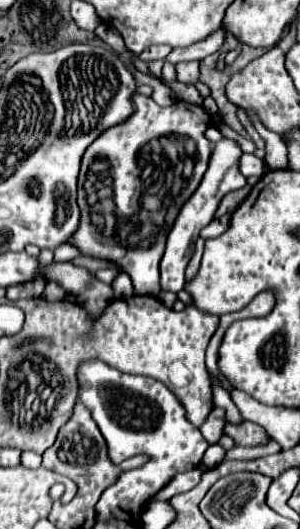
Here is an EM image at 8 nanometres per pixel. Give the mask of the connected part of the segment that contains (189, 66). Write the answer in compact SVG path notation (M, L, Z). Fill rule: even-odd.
M178 62L176 64L176 78L180 82L186 82L186 84L196 84L198 82L198 62Z

